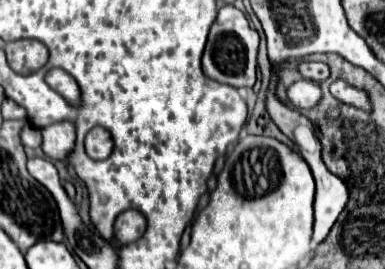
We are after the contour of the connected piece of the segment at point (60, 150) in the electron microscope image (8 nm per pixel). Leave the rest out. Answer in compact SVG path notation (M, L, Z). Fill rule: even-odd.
M60 122L60 124L50 124L42 128L42 150L46 156L54 160L64 160L68 152L74 146L76 134L74 134L74 124L72 122Z

